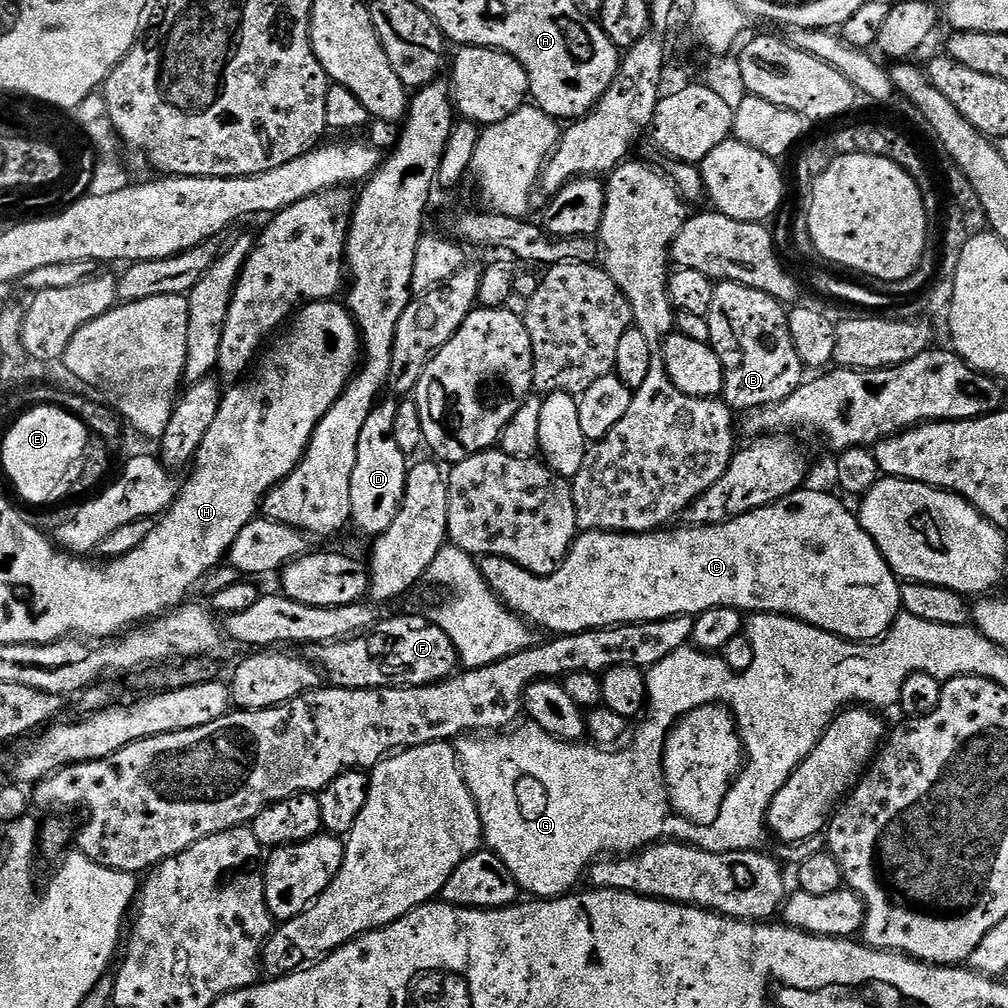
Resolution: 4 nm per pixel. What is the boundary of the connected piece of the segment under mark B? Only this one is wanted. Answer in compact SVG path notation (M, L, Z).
M722 280L716 284L707 318L708 343L724 363L726 383L722 396L729 408L766 408L782 402L805 383L806 369L790 338L788 312L781 301L762 290Z

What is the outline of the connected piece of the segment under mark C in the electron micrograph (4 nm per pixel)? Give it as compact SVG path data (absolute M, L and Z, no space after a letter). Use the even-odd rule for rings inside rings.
M811 486L805 487L798 492L792 492L786 498L782 498L776 504L767 504L765 508L759 508L753 512L747 512L741 516L736 516L732 520L724 520L721 524L694 524L691 526L679 526L680 528L672 528L674 526L665 527L663 530L653 530L651 532L609 532L601 530L598 532L581 531L576 539L572 541L572 548L566 554L566 558L558 566L558 570L552 576L533 579L533 584L520 584L516 588L516 593L513 594L510 604L517 613L520 613L525 620L533 625L541 624L548 631L548 634L559 634L561 636L573 636L575 632L594 632L598 628L615 628L617 624L645 624L650 620L665 620L674 616L691 616L693 618L701 616L706 610L714 610L718 606L726 606L727 608L737 608L739 612L745 614L759 614L761 612L770 612L777 616L793 616L796 620L805 620L810 626L820 628L823 632L830 632L835 636L841 636L844 640L853 642L875 642L888 635L893 624L896 623L896 617L901 615L902 601L900 598L901 581L898 579L891 566L886 562L886 558L880 552L879 546L874 542L874 538L870 538L870 534L860 524L859 515L855 511L852 512L839 500L839 495L831 496L828 492L815 492Z

